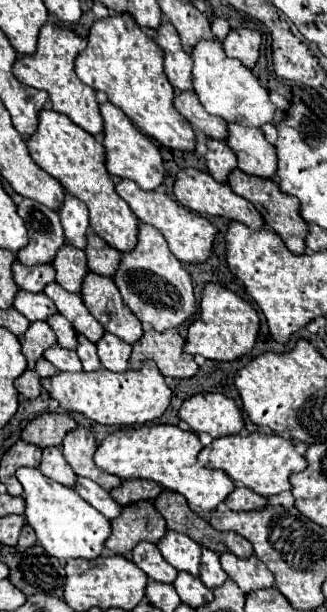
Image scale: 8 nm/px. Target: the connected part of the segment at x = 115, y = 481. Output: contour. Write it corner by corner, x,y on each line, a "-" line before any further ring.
77,426
73,432
69,432
63,440
63,456
65,456
67,464
73,468
73,472
77,476
97,482
101,488
105,488
109,492
109,490
117,488
121,484
121,480
113,474
99,470
93,464
95,450
97,450
97,444
95,444
93,434
81,426

